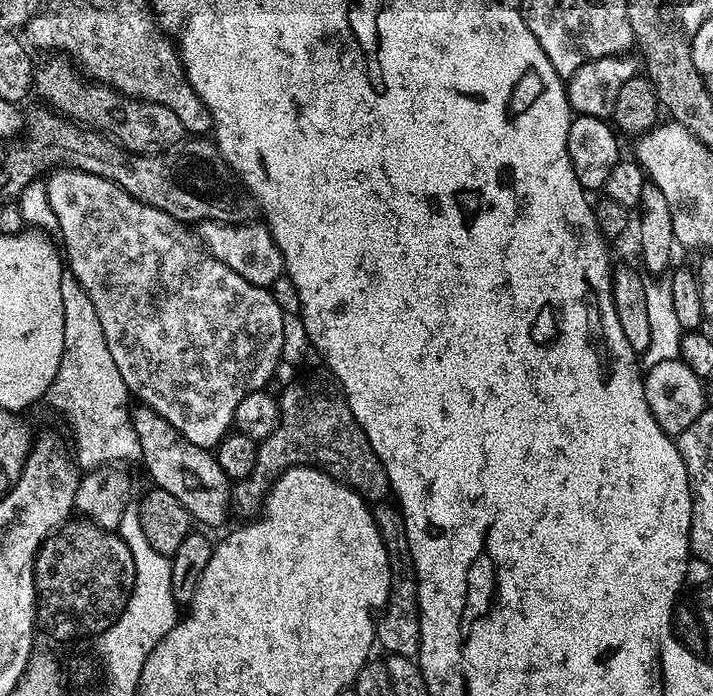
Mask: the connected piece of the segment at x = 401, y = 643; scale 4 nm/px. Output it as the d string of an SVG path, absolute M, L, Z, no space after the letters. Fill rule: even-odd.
M380 502L372 508L372 517L382 534L382 542L388 551L388 561L392 563L392 592L382 611L375 617L376 640L385 648L388 656L420 655L420 603L416 597L416 577L413 575L412 555L408 549L404 513L395 503Z

